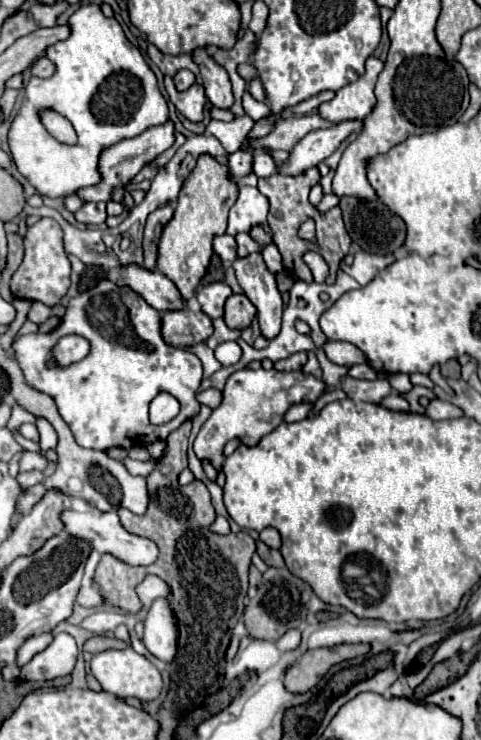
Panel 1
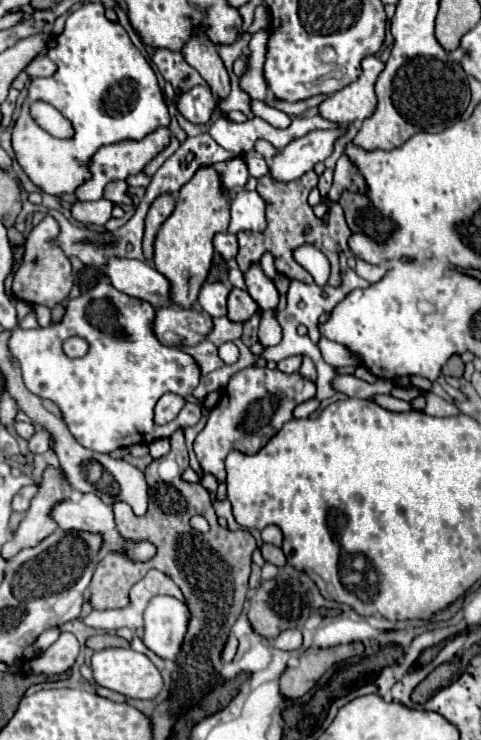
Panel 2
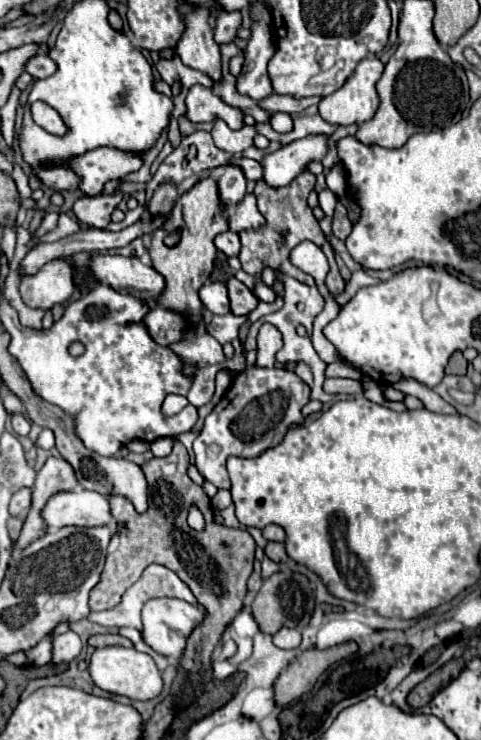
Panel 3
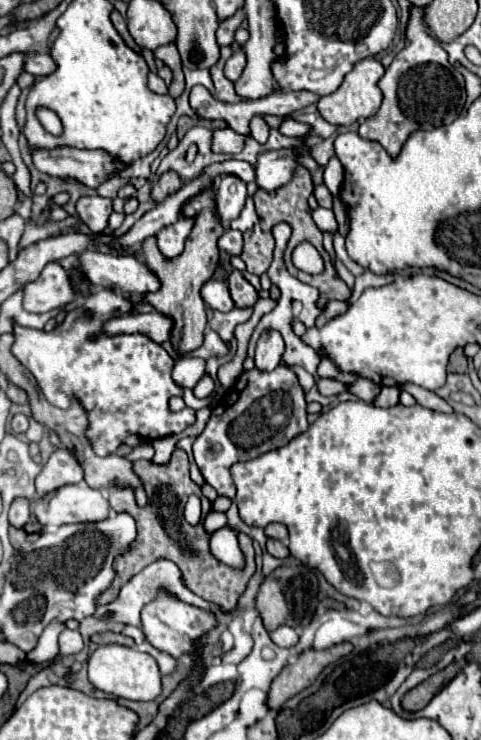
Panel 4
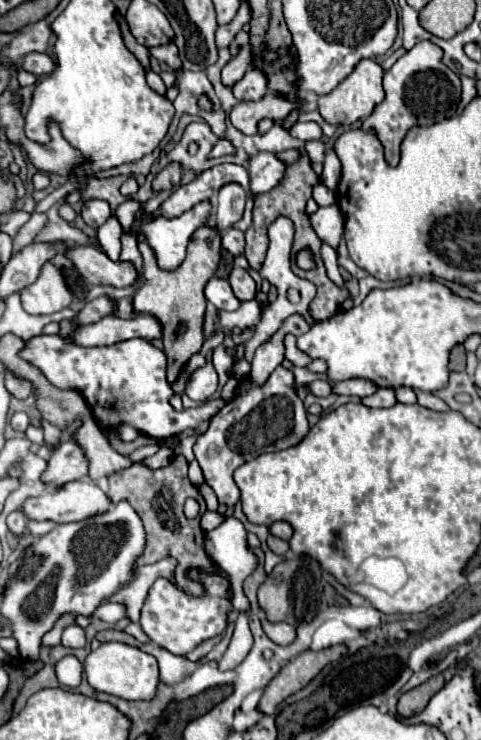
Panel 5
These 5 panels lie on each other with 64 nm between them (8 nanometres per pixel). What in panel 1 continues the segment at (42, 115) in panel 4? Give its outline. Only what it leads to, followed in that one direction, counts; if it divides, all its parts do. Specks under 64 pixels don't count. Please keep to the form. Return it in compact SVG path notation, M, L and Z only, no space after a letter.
M44 112L42 124L53 137L60 137L60 141L75 141L76 132L72 124L58 112Z

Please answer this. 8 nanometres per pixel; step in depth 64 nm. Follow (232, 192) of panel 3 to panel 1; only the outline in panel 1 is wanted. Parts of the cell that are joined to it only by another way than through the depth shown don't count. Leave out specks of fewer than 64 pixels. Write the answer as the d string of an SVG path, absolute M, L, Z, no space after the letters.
M248 144L228 156L228 170L234 180L240 180L252 170L252 148Z

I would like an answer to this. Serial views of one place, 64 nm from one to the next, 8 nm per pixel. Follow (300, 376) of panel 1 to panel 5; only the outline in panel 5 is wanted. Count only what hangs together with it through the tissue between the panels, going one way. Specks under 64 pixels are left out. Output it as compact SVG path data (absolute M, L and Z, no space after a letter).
M278 366L264 386L252 384L244 378L238 384L236 396L224 404L224 408L210 420L204 434L194 444L196 460L204 472L206 484L216 492L218 500L226 506L234 506L240 500L240 490L232 480L232 472L246 460L256 458L260 452L276 452L298 444L310 426L306 420L306 408L294 388L292 370Z

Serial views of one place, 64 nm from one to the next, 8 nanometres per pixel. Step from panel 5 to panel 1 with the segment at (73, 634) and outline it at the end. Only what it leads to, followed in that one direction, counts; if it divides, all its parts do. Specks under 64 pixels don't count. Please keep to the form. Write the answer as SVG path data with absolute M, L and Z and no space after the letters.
M56 634L46 650L38 652L21 668L21 680L48 682L60 676L68 676L74 670L78 656L76 642L70 634Z

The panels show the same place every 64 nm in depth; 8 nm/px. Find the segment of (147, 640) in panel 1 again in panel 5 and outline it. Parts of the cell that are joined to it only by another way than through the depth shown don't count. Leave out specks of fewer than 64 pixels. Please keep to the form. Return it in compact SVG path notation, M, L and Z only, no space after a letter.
M218 574L206 576L206 596L200 598L182 594L182 590L176 588L172 582L160 578L150 588L148 600L144 602L140 626L154 644L172 654L184 656L190 650L194 650L200 642L224 632L226 612L232 608L230 600L226 598L226 592L228 592L228 582Z

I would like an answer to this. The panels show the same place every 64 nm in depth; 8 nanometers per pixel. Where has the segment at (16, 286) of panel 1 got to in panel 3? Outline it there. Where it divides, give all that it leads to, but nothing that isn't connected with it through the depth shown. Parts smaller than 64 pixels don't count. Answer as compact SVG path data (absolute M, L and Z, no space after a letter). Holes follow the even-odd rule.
M48 212L40 224L40 228L34 232L34 238L40 238L44 234L48 234L50 230L56 228L56 222L58 222L58 212ZM50 260L36 276L20 278L20 296L30 308L50 310L54 304L64 304L72 292L72 266L64 260Z

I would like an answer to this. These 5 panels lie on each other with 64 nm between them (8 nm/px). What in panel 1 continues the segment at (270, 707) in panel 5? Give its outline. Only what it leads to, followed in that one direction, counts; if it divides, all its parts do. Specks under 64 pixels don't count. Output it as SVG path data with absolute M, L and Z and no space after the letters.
M338 644L330 648L308 650L296 666L286 670L284 684L290 692L308 692L322 680L322 676L334 664L356 656L364 656L368 652L370 652L370 644L358 644L358 652L356 652L356 644Z

